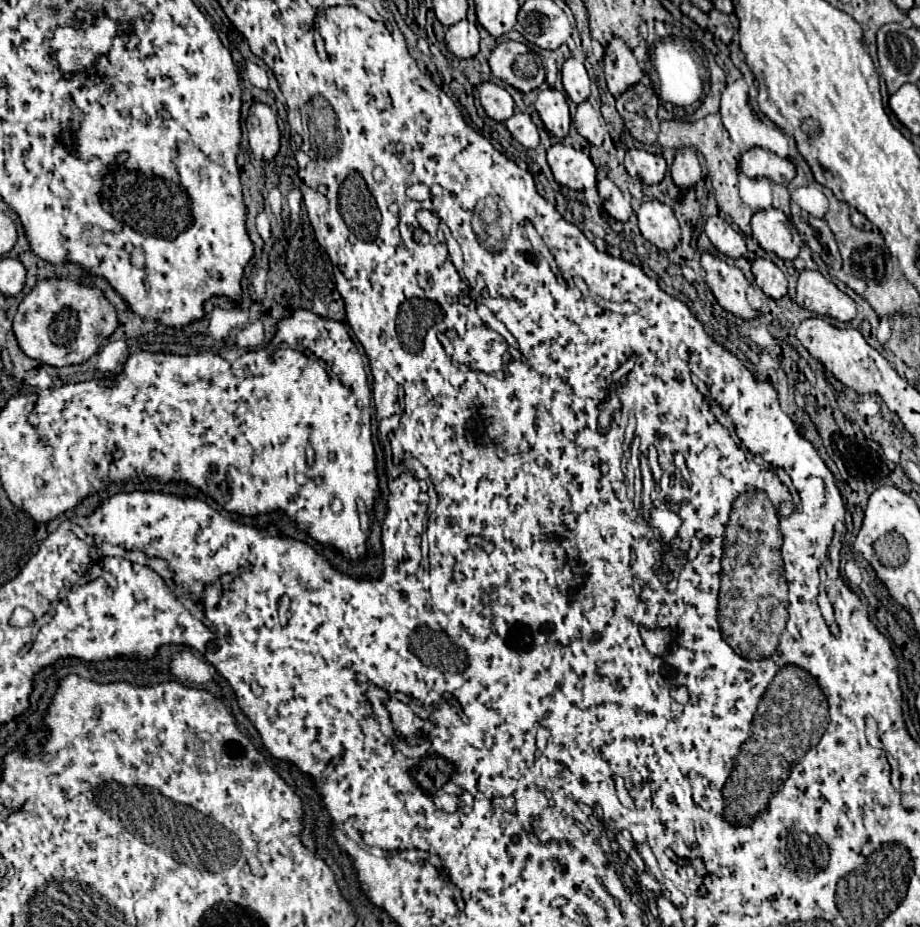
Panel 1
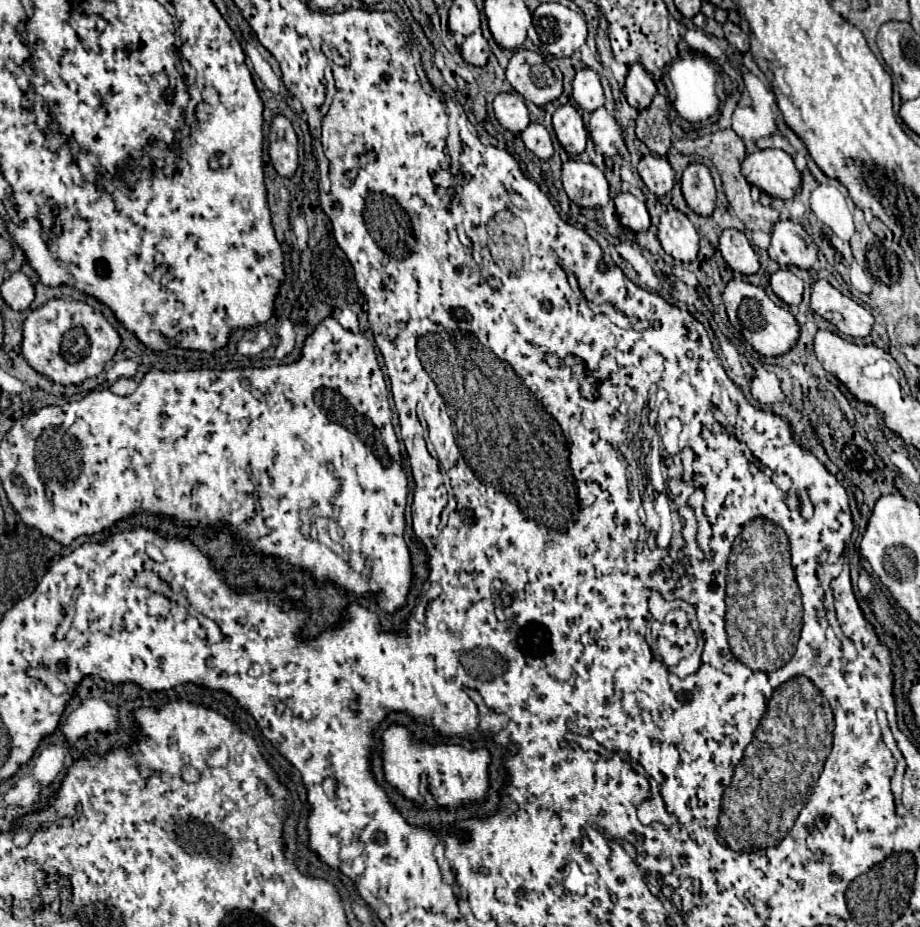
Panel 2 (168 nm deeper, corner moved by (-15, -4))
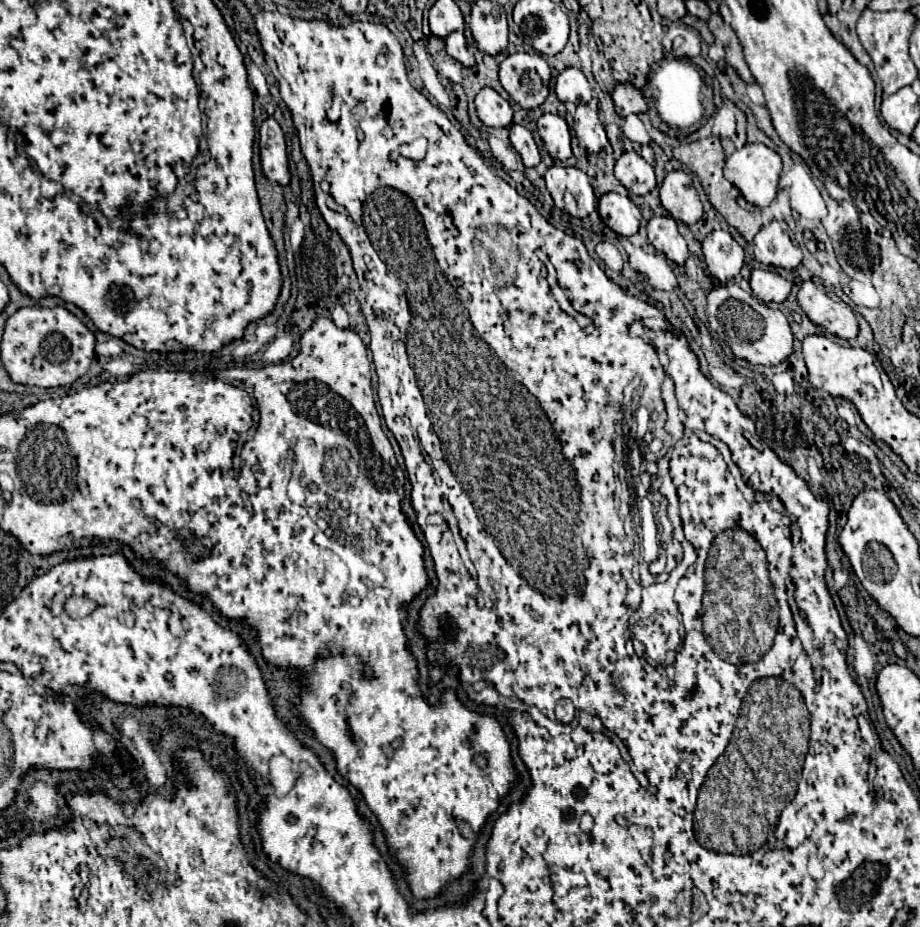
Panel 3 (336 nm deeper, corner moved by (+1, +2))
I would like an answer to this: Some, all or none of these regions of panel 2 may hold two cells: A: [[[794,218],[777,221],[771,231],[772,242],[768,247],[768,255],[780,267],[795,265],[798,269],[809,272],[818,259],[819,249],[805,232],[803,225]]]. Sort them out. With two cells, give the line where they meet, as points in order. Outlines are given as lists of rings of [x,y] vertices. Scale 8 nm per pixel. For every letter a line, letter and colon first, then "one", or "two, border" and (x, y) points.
A: one

